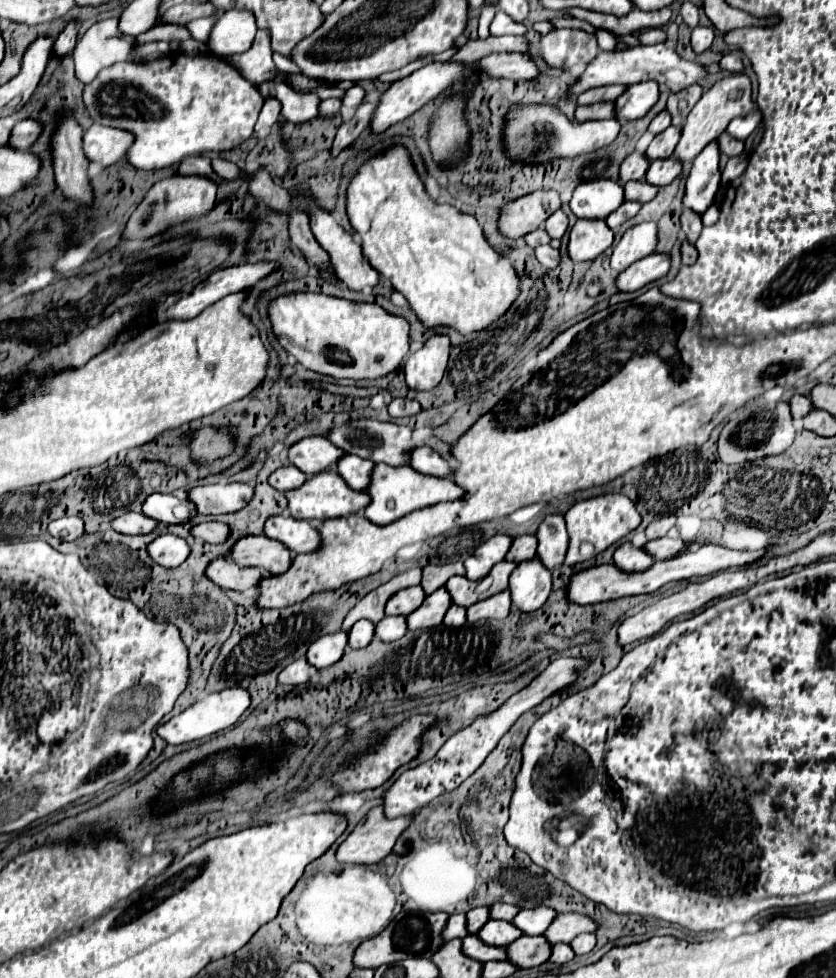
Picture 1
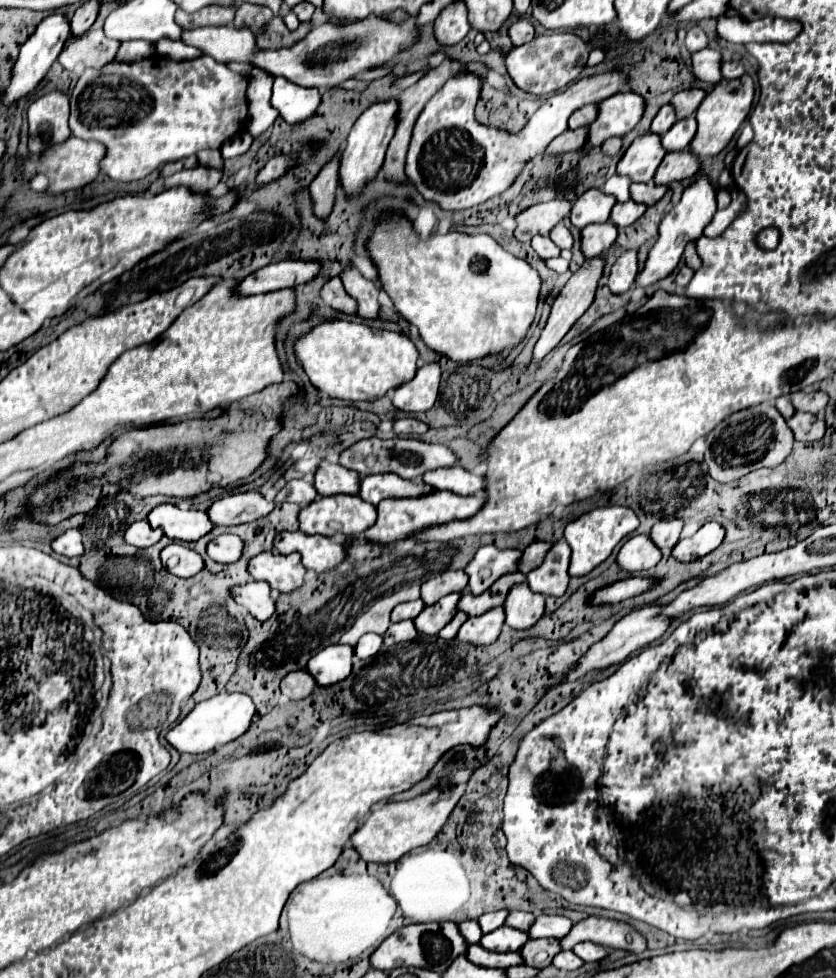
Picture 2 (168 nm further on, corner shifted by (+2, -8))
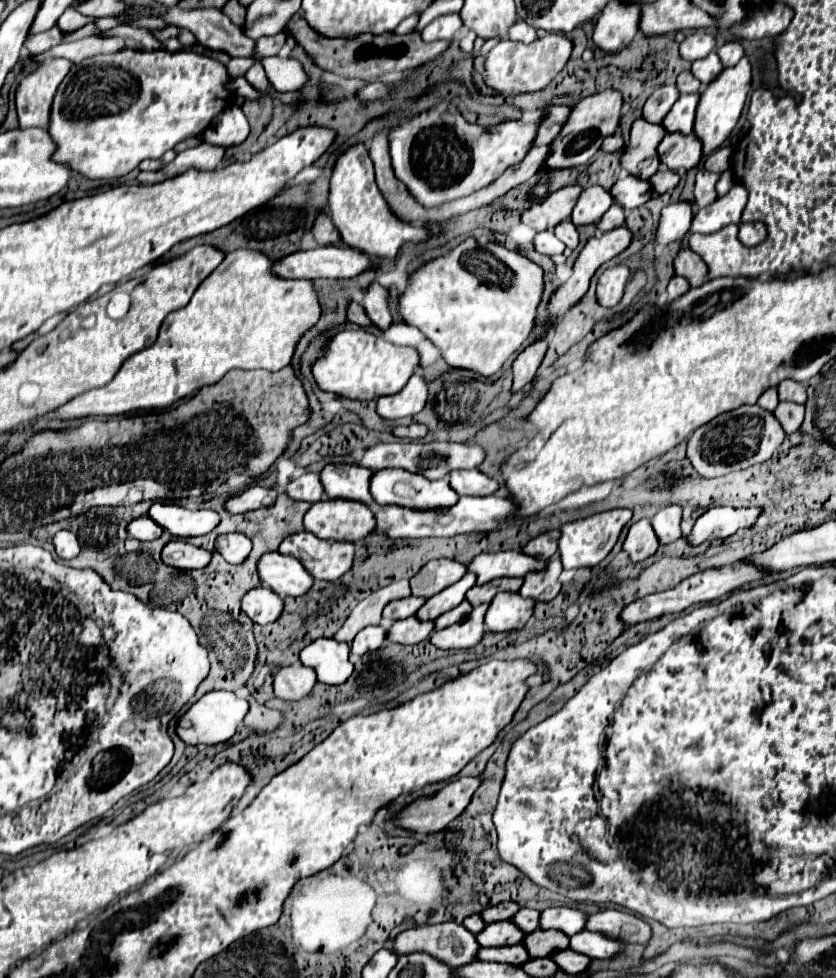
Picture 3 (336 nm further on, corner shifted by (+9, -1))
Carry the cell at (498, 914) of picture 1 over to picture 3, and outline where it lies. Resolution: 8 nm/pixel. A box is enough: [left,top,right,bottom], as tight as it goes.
[513,908,541,934]

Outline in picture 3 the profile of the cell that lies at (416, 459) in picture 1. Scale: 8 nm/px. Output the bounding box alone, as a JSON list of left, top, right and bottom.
[449,470,501,496]

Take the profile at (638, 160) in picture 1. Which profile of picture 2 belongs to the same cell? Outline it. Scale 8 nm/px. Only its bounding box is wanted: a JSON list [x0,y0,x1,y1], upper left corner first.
[618,133,664,183]

